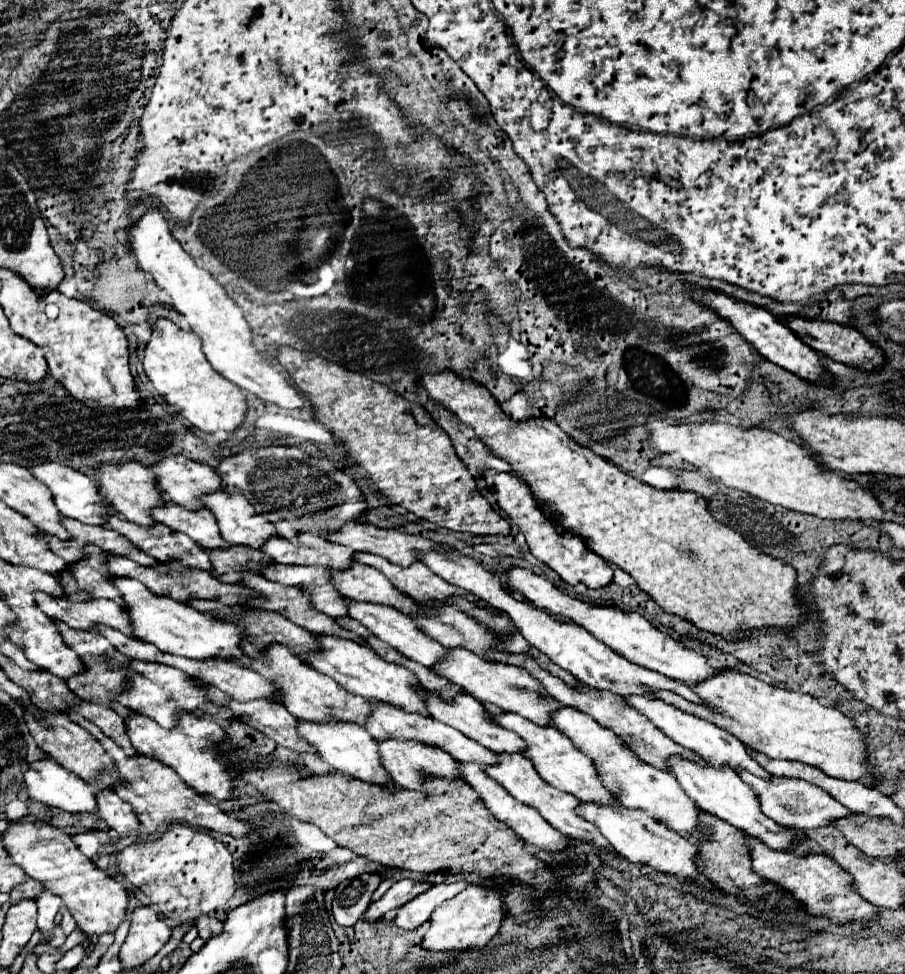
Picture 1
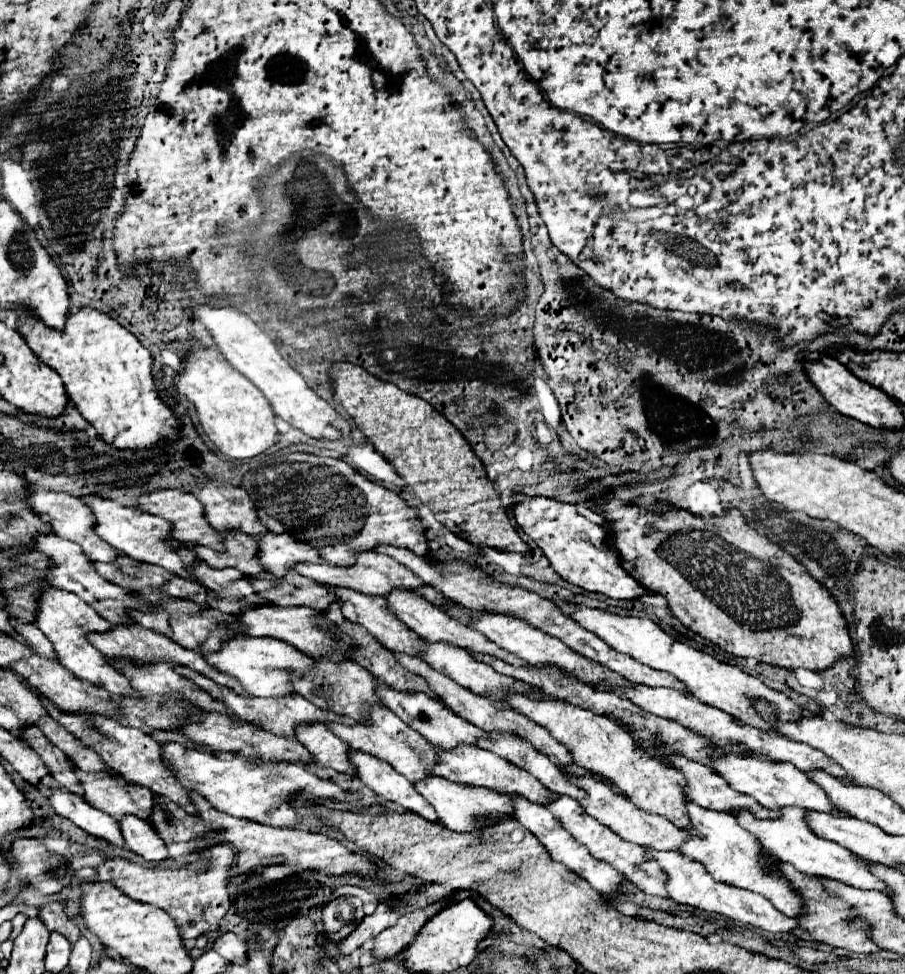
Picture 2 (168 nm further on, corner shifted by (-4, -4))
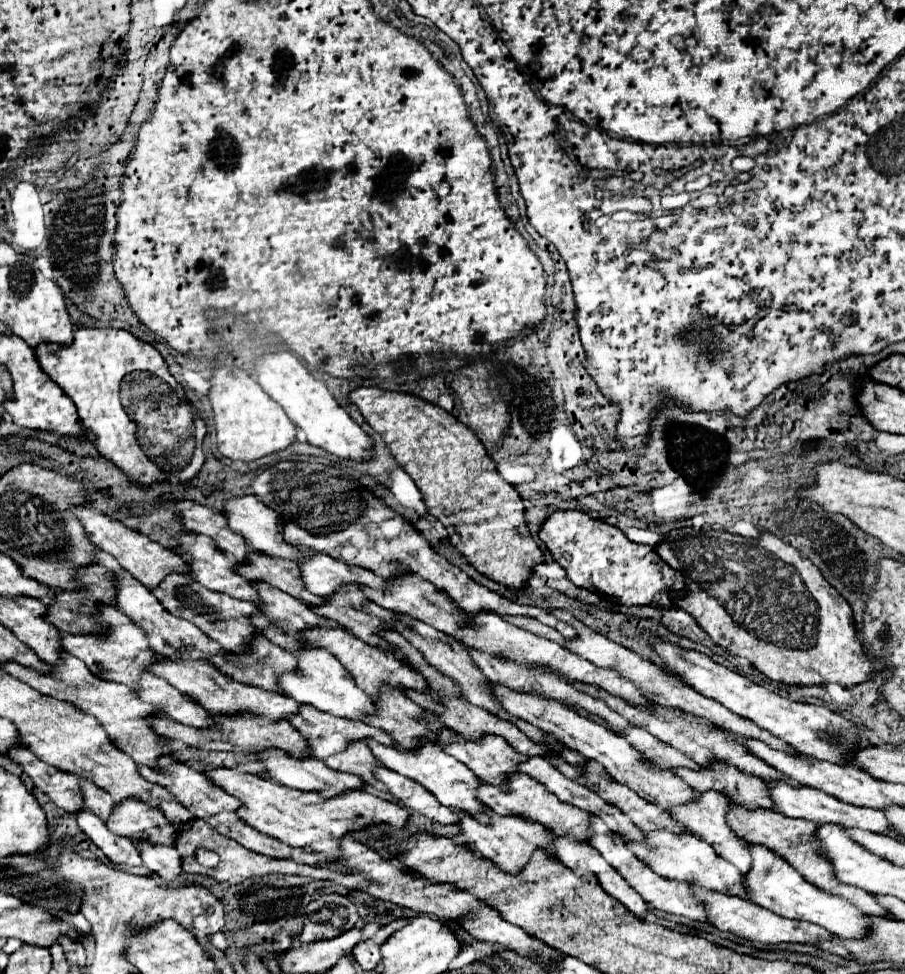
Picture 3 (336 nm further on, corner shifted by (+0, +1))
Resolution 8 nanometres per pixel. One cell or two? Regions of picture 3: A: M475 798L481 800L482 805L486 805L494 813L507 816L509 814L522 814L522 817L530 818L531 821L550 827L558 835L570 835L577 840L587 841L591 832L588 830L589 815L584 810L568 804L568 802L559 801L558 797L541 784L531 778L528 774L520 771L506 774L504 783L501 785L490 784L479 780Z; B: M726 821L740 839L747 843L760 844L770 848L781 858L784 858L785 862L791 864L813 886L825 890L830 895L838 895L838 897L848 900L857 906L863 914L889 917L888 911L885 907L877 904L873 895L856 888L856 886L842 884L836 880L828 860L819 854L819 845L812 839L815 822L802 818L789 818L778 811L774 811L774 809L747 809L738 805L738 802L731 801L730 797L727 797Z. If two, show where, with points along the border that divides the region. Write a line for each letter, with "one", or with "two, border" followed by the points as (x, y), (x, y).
A: one
B: one

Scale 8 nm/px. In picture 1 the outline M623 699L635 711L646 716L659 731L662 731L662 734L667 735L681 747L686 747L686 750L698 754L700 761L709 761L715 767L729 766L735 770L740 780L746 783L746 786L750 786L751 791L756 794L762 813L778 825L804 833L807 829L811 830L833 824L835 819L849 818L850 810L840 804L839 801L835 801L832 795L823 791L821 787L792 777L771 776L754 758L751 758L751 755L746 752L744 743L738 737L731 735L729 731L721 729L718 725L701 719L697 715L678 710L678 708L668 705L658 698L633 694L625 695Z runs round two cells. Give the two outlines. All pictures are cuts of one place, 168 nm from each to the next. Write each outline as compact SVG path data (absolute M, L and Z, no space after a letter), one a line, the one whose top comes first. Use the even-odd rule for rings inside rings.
M633 694L625 695L623 699L625 699L627 704L632 706L635 711L646 716L659 731L662 731L662 734L667 735L672 741L681 745L681 747L686 747L686 750L691 750L695 754L698 754L700 761L709 761L709 763L715 767L729 766L733 770L744 768L758 777L769 778L771 776L754 758L751 758L751 755L746 752L744 743L742 743L738 737L731 735L729 731L721 729L718 725L706 719L701 719L701 717L697 717L697 715L691 715L690 713L678 710L678 708L673 705L668 705L658 698Z
M737 768L735 773L756 794L762 813L784 828L793 828L804 833L807 829L811 830L833 824L835 819L849 818L851 814L850 810L840 804L839 801L835 801L832 795L813 783L786 776L758 777L744 768Z

